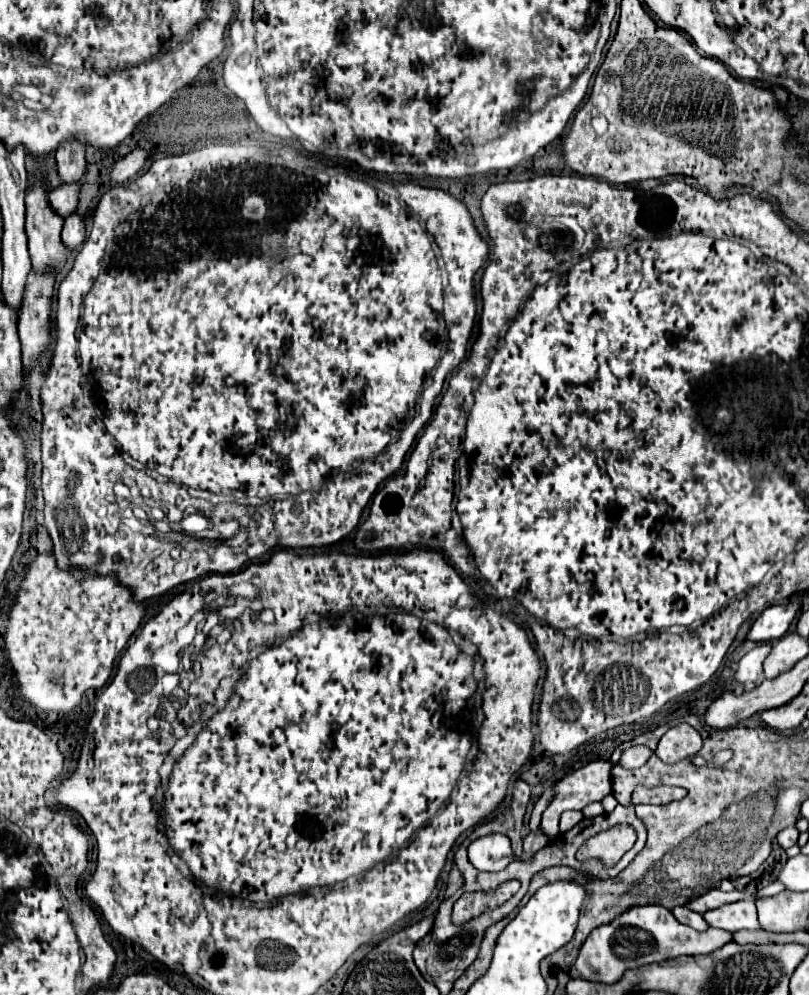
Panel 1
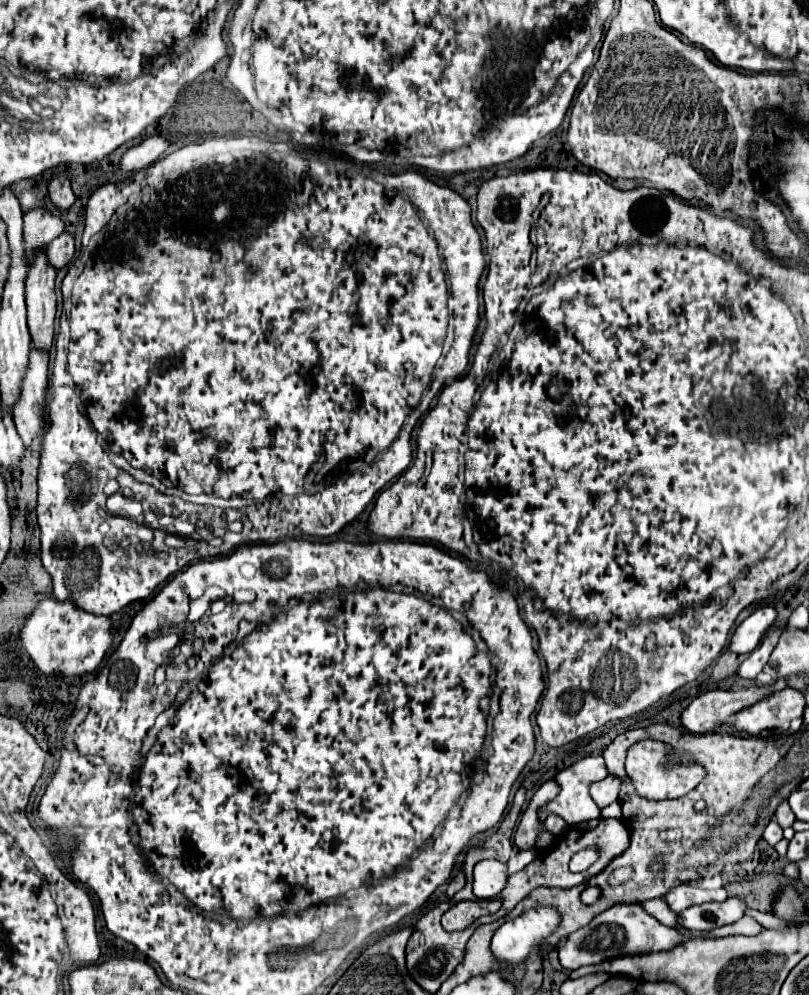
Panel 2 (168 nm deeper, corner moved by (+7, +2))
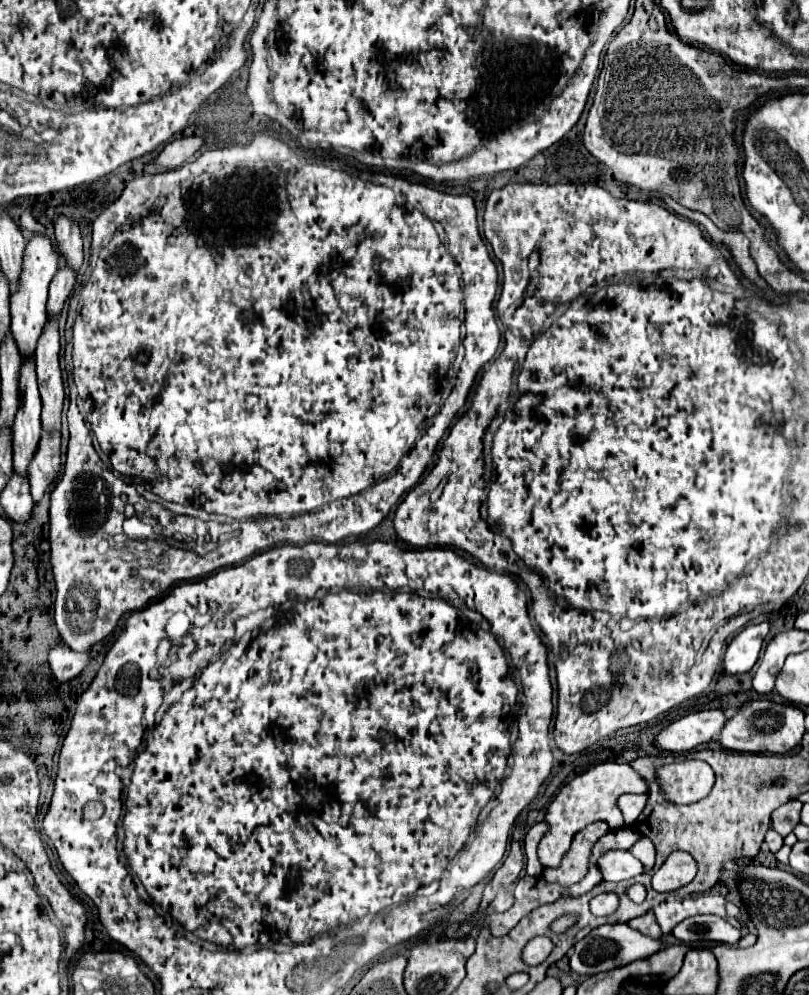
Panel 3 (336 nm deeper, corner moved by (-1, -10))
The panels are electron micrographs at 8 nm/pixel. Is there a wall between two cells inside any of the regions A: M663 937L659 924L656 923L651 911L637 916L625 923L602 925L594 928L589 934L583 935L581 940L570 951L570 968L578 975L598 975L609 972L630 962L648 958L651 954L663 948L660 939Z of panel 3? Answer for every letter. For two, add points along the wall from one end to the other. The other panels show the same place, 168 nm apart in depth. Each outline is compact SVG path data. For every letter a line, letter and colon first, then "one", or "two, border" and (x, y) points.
A: two, border (625, 923), (645, 935), (659, 939)

